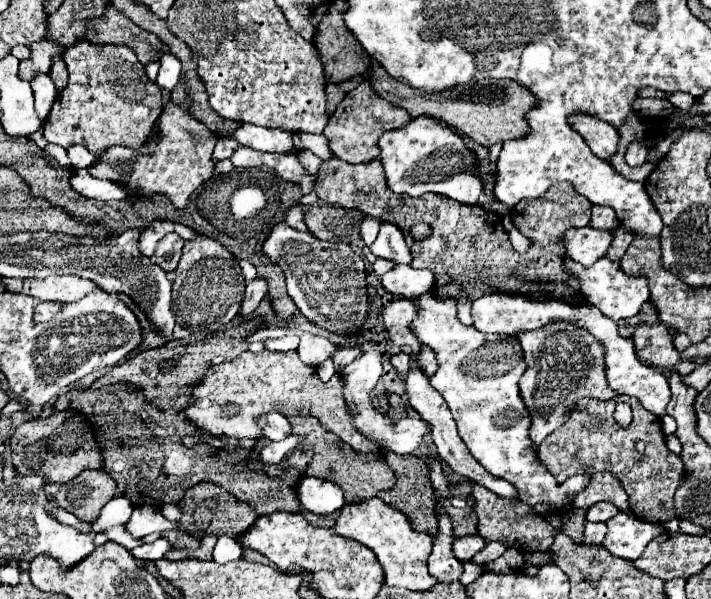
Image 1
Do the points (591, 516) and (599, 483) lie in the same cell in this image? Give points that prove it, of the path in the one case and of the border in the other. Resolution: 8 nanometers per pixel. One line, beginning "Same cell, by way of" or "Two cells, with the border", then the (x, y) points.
Two cells, with the border (586, 510), (598, 502), (611, 502), (618, 508), (619, 512)

